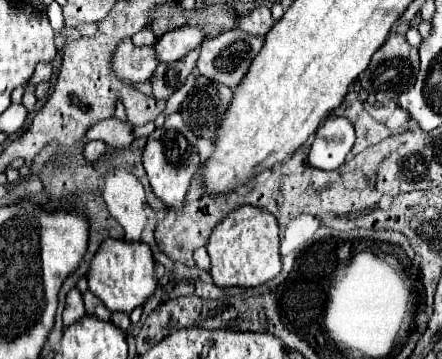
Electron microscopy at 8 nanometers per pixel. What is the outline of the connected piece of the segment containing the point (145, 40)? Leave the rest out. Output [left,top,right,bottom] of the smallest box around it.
[132,28,156,46]

